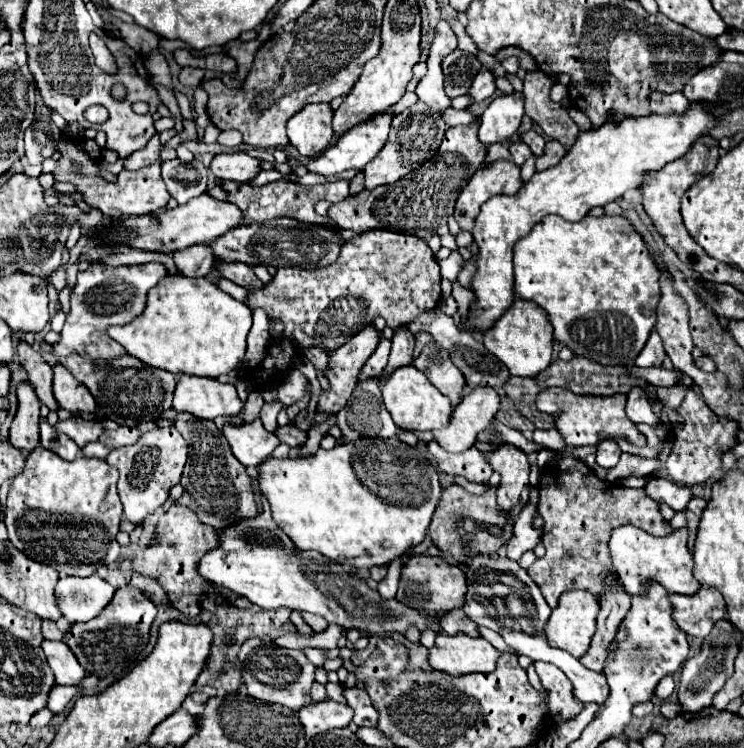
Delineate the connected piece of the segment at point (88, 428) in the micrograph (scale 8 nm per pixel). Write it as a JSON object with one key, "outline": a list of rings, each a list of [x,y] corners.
{"outline":[[[71,416],[67,420],[59,420],[53,428],[55,432],[65,432],[77,446],[85,446],[87,442],[93,442],[103,434],[103,428],[97,422],[83,416]]]}

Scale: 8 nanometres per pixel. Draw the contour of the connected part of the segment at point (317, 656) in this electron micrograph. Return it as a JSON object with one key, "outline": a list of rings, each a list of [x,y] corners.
{"outline":[[[308,648],[304,651],[307,658],[317,667],[324,665],[327,658],[327,650],[319,648]]]}

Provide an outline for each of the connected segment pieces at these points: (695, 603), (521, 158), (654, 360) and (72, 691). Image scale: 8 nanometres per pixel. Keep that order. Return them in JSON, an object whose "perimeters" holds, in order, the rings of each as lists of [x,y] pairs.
{"perimeters":[[[[701,586],[695,594],[669,594],[675,608],[673,618],[689,636],[705,638],[717,620],[727,618],[727,604],[713,586]]],[[[513,142],[511,146],[509,146],[509,152],[511,152],[511,160],[517,164],[517,166],[521,166],[533,152],[529,150],[529,146],[525,146],[523,142]]],[[[653,330],[651,336],[649,336],[649,340],[647,340],[647,344],[645,344],[645,348],[635,358],[635,366],[643,366],[643,368],[647,368],[647,366],[661,366],[663,358],[665,358],[663,342],[661,342],[657,330]]],[[[53,686],[47,698],[47,708],[51,712],[61,712],[77,694],[82,694],[82,692],[79,686]]]]}

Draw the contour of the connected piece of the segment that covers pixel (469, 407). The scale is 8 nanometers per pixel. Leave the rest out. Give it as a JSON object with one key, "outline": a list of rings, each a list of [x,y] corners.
{"outline":[[[493,388],[469,390],[455,406],[449,418],[449,426],[435,430],[435,440],[447,452],[461,452],[475,444],[479,430],[493,422],[499,408],[499,396]]]}

